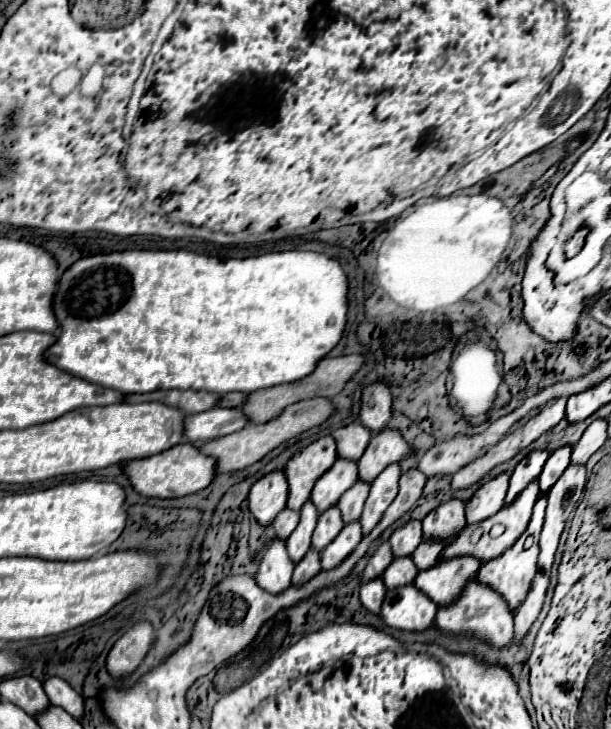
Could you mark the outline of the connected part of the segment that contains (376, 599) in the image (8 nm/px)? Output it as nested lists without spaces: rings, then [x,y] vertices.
[[[375,577],[375,579],[371,579],[371,581],[361,583],[361,603],[363,603],[369,611],[379,613],[383,595],[385,595],[385,585],[383,585],[381,577]]]

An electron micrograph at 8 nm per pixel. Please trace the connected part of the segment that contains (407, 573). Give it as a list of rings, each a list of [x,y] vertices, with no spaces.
[[[393,557],[391,565],[383,573],[383,581],[389,589],[395,589],[403,583],[411,583],[415,579],[417,567],[413,563],[413,557]]]

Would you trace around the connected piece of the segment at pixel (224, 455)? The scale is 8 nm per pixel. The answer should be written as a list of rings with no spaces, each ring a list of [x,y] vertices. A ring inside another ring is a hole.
[[[315,397],[315,399],[307,399],[307,401],[299,401],[295,405],[289,405],[287,409],[283,409],[283,413],[279,413],[279,417],[263,423],[263,425],[247,425],[243,427],[243,431],[235,431],[227,437],[219,437],[213,439],[205,445],[199,447],[201,453],[207,453],[209,457],[215,457],[215,471],[217,473],[231,473],[231,471],[239,471],[249,467],[251,463],[259,461],[263,455],[267,455],[273,447],[277,447],[279,443],[283,443],[285,439],[291,439],[295,435],[299,435],[301,431],[315,427],[319,423],[323,423],[333,411],[333,405],[325,399],[325,397]]]

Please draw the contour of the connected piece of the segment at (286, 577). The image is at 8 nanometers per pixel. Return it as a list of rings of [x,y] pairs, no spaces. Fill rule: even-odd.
[[[275,537],[263,547],[263,557],[259,561],[259,569],[255,581],[269,593],[281,593],[291,585],[295,563],[287,557],[285,541]]]

